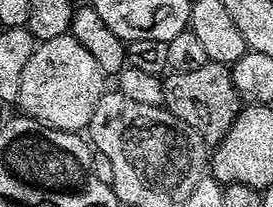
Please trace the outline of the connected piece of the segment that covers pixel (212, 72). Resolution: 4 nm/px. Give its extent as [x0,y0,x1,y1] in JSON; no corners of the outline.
[163,60,241,147]

